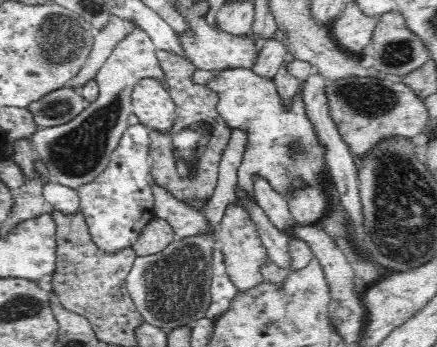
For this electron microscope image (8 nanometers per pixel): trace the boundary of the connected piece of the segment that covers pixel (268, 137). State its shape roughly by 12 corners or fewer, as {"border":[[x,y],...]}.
{"border":[[215,72],[217,112],[248,133],[238,187],[253,173],[283,197],[329,179],[301,88],[285,106],[271,78]]}

